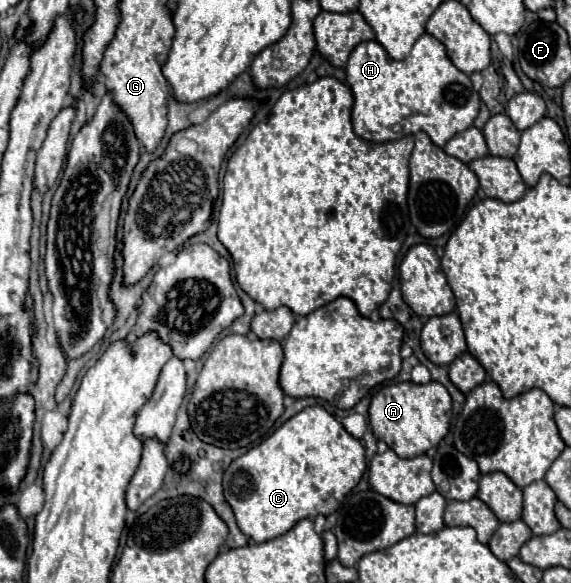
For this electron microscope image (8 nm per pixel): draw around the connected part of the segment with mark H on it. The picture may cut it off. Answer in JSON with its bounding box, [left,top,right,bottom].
[347,34,481,148]

